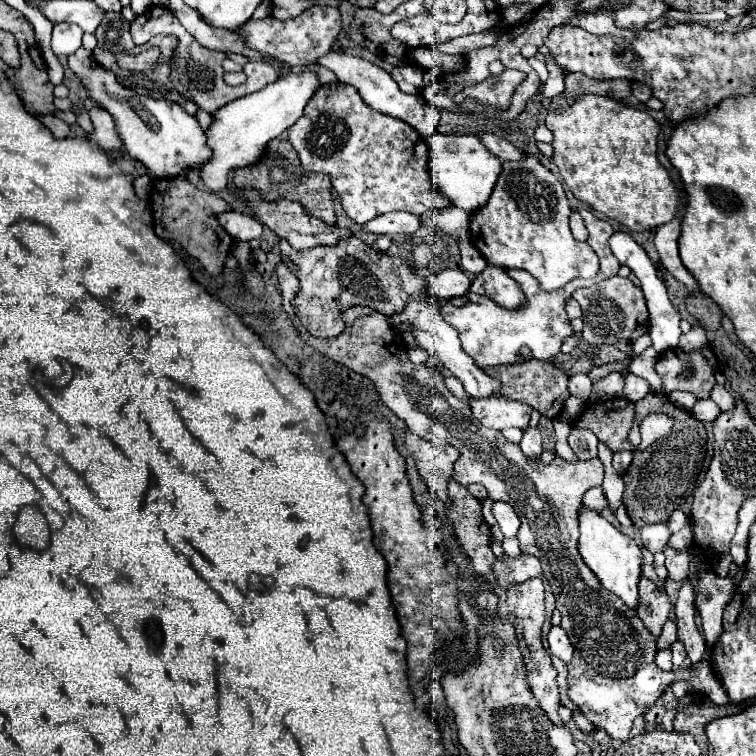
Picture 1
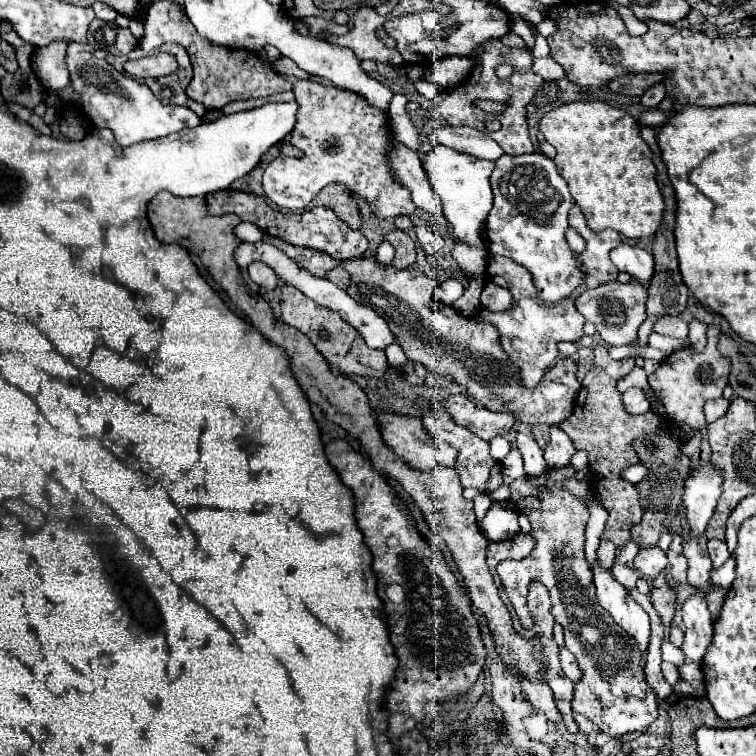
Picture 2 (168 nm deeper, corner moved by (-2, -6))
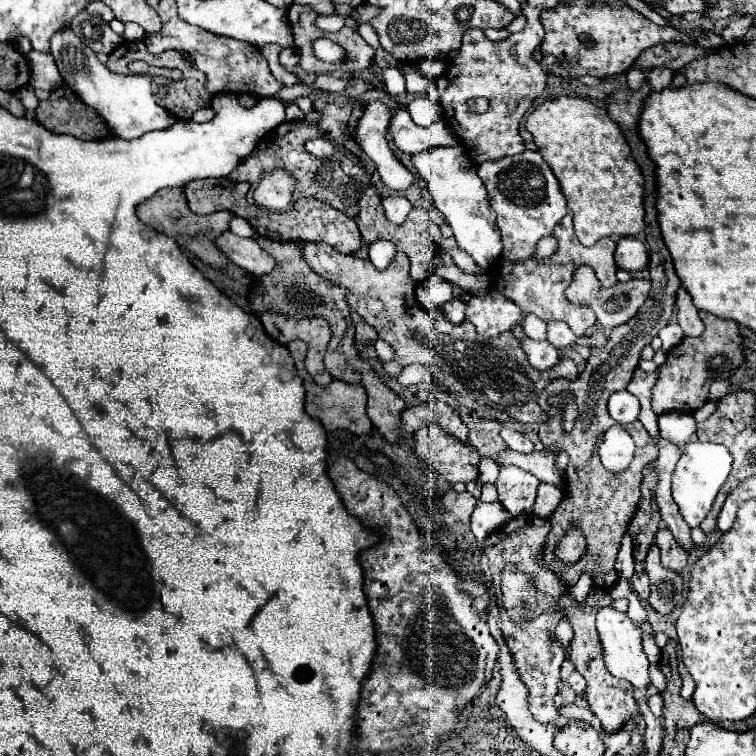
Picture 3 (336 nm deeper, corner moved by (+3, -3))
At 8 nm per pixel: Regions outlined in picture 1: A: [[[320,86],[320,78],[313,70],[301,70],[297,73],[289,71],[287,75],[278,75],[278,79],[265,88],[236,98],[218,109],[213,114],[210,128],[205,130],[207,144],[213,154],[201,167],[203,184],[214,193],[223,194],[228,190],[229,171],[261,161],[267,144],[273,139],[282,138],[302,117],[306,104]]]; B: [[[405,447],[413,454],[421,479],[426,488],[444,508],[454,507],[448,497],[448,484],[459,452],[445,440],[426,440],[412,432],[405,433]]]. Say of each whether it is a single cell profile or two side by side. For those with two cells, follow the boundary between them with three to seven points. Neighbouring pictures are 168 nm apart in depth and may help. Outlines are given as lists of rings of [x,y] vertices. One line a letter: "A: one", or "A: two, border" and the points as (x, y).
A: one
B: one

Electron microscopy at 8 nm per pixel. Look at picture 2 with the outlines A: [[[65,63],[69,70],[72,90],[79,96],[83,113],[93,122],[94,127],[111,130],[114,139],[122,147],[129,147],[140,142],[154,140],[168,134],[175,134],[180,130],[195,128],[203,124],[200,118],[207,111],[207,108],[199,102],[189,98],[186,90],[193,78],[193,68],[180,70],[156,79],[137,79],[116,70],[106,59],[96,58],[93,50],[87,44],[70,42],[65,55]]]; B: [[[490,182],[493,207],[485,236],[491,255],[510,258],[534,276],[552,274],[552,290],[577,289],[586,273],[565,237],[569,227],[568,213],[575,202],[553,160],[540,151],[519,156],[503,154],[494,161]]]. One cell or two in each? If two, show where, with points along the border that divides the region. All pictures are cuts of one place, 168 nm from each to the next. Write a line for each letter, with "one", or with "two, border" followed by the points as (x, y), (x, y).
A: two, border (139, 80), (162, 103), (186, 105), (199, 117)
B: one

